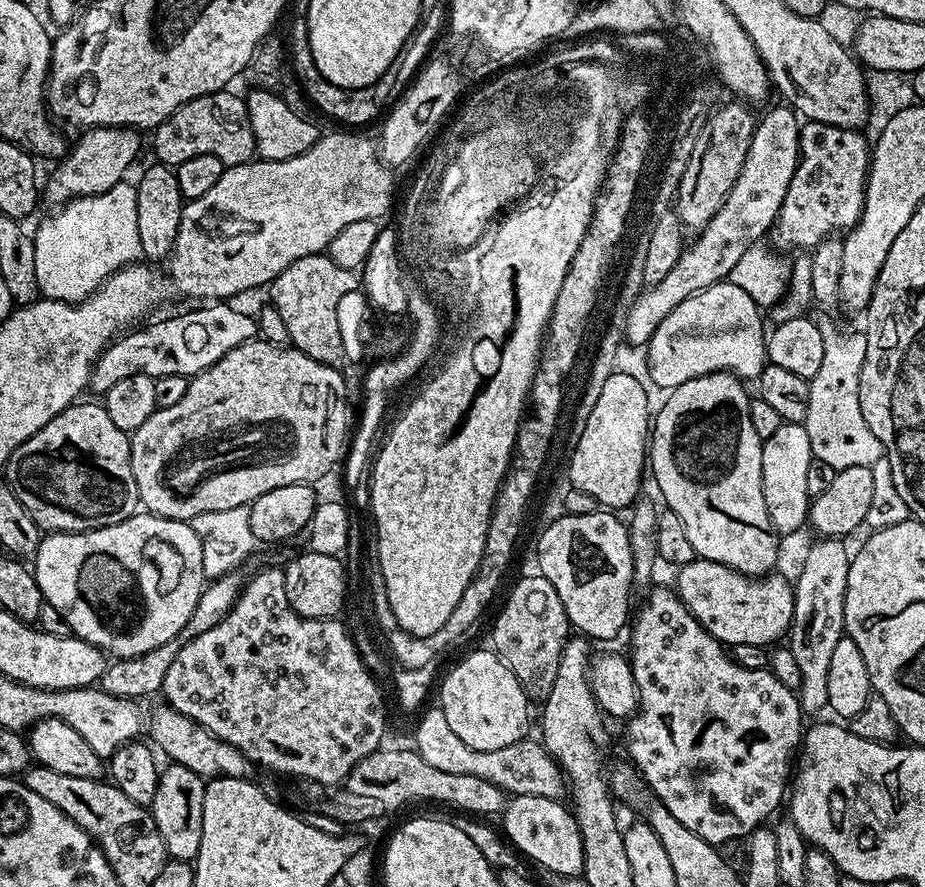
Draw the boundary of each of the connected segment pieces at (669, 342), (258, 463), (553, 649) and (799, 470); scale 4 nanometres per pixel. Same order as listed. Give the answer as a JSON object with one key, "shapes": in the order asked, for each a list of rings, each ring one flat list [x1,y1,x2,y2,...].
{"shapes":[[[729,282,715,284,686,298,686,302,678,302,678,306,674,306,674,310,658,322,658,330,654,330,648,339,649,378,663,390,671,390,682,386,682,382,702,378,711,372,730,372,741,378,759,377,766,363,766,327,760,315,762,309,750,298,750,294]],[[259,338,242,342,242,346,234,346,230,354,222,354,214,366,202,370,188,381,186,395,175,406,157,408,131,433,132,469,134,482,138,482,140,503,153,516,165,516,171,520,187,520,189,522,198,514,210,514,210,510,231,510,233,506,247,504,251,506,262,494,270,494,270,490,278,490,278,486,294,486,295,484,315,485,336,463,341,463,350,440,348,423,353,423,354,410,349,401,349,381,345,373,338,368,331,368,297,348,283,344,271,344]],[[539,574,524,576,512,588,508,601,500,608,496,621,492,624,492,644,497,656,504,661,504,665,518,678,524,688,529,701,543,702,554,690,554,678,558,678,558,662,566,642,570,639,570,625,566,606,562,606,562,598,558,598,558,590,554,590,552,583]],[[785,424,778,426,778,431,770,438,766,438,762,446,762,494,766,498,766,510,770,514,770,522,777,533,783,534,798,530,808,524,808,510,810,497,806,490,806,474,810,470,813,460,810,437,803,424]]]}

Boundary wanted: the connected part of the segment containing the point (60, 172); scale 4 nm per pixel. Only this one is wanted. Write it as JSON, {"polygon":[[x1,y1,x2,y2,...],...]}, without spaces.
{"polygon":[[90,128,79,133,76,144,69,147,66,155,59,161,60,164,48,176,48,181,43,181,42,196,46,201,56,204,52,206,63,206,70,200,75,200,78,196,93,196,106,190,110,190,114,185,121,183,128,172,128,167,136,160,136,155,140,152,141,133,134,128]]}

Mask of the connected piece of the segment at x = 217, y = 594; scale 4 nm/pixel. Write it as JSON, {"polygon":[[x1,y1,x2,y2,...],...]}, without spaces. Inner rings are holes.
{"polygon":[[235,570,211,581,198,598,198,606,194,606,194,614,190,618,190,622,186,622,186,626,182,626,179,634,170,642,166,642,166,646,158,646,158,650,150,650,150,654,135,656,132,660,113,659,109,663,108,669,102,674,98,687,111,696,125,696,127,700,139,701,140,696,152,696,155,692,157,695,164,687,166,670,170,666,170,662,174,662,180,647,186,642,190,642,198,634,206,634,206,630,210,630,210,626,218,626,218,622,222,622,222,618,226,618,226,614,234,606,236,599,240,597,242,576,240,580,239,574,240,572]]}

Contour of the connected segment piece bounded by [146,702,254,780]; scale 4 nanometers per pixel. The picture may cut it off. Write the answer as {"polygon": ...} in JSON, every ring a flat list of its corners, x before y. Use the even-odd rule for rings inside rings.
{"polygon":[[160,702,160,705,152,712,152,717,147,717,146,732,152,735,151,743,161,752,164,751,167,758,173,764,186,766,186,770,194,770,194,774,205,778,215,778,218,776,229,776,243,780,251,777,254,771,252,761,242,754,230,742,222,742,210,730,206,730,201,724,195,724,186,714,178,714,166,702]]}

